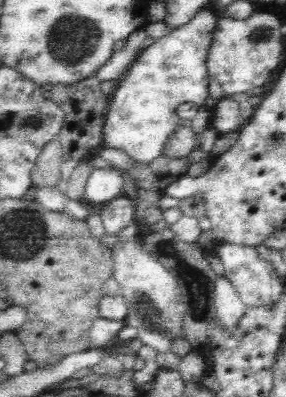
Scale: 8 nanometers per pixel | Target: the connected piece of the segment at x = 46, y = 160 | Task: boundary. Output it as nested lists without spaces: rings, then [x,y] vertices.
[[[59,140],[45,144],[31,171],[32,188],[35,191],[55,189],[62,185],[60,164],[63,150]]]

